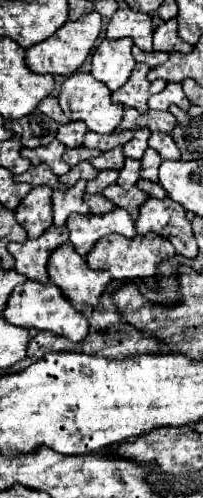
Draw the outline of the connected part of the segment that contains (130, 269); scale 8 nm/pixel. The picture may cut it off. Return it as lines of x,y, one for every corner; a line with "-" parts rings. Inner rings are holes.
111,234
105,236
95,244
95,248
87,254
87,264
93,270
107,270
111,278
129,278
129,280
147,280
149,272
155,270
155,264
151,264
151,258
167,258
169,252
175,254
175,248
167,244
161,236
135,236
127,240
125,236
-
153,266
153,268
151,268

